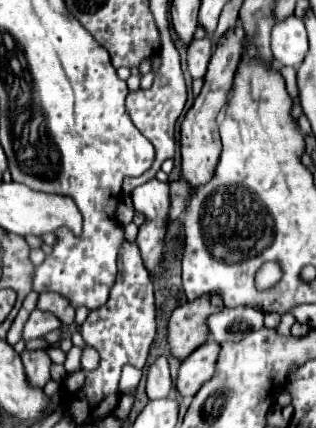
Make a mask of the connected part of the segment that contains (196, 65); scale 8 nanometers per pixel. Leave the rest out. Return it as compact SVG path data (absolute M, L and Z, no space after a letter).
M210 37L196 39L188 47L188 67L190 67L192 79L198 79L198 77L206 75L206 67L208 67L210 55L212 55L212 39Z

